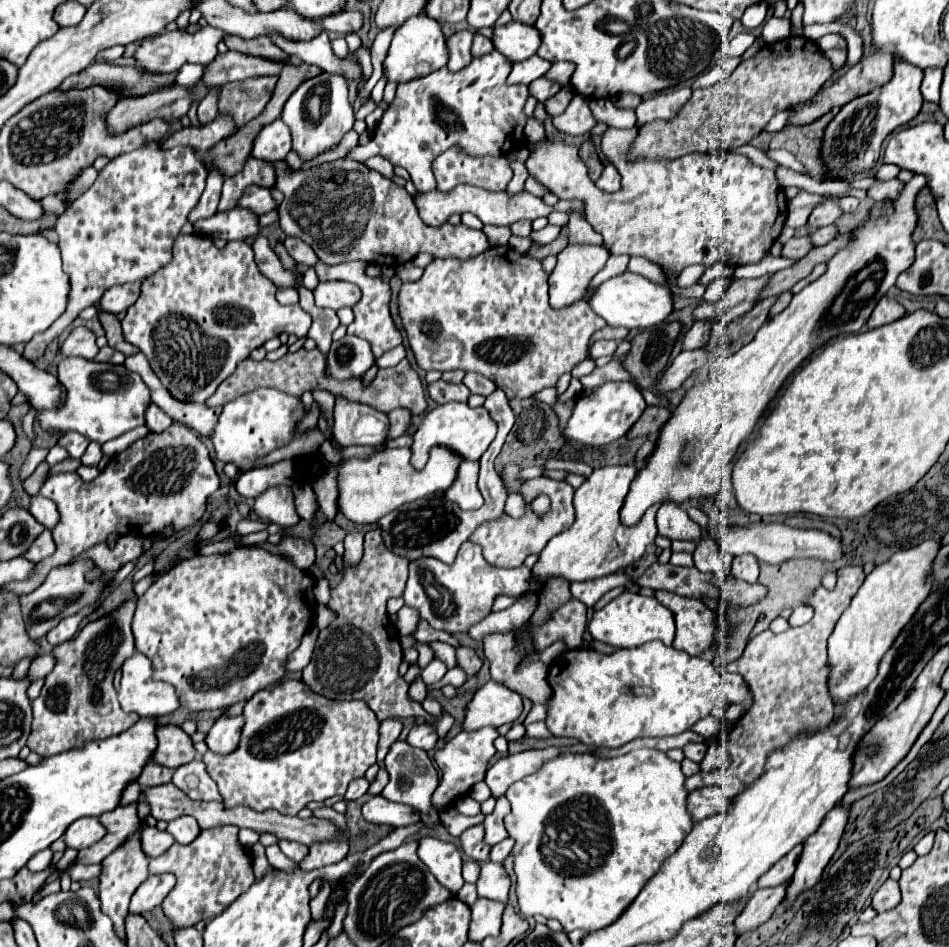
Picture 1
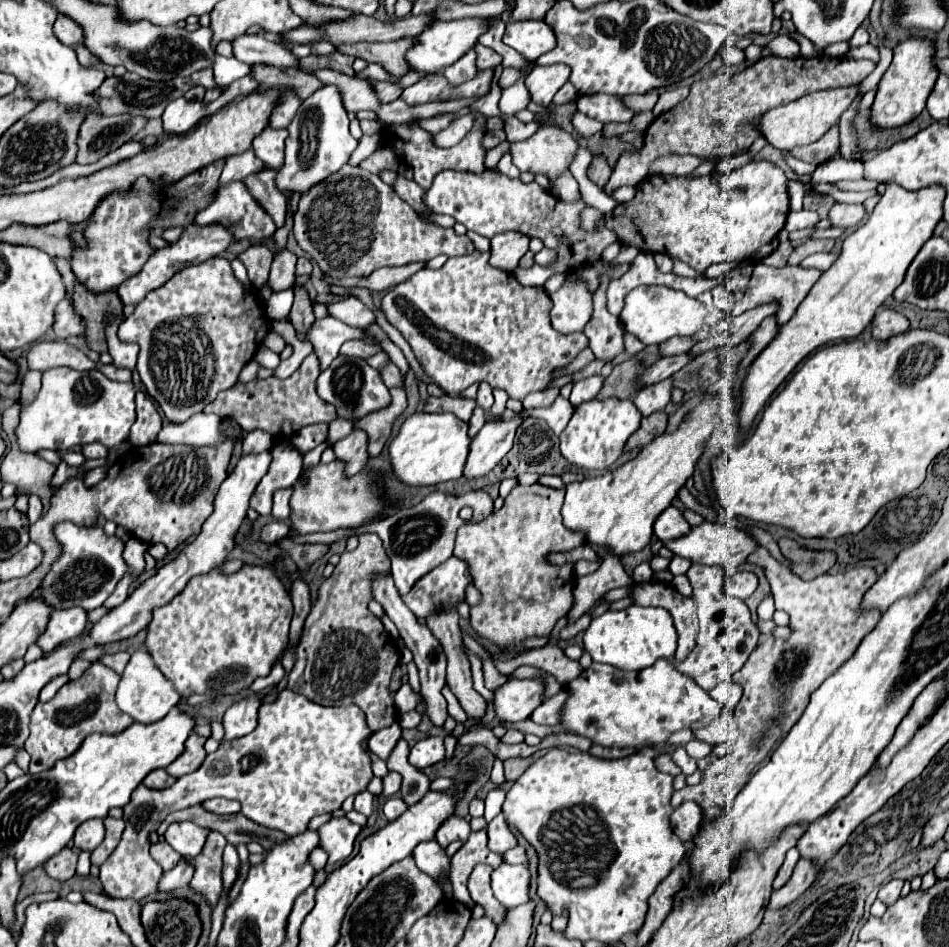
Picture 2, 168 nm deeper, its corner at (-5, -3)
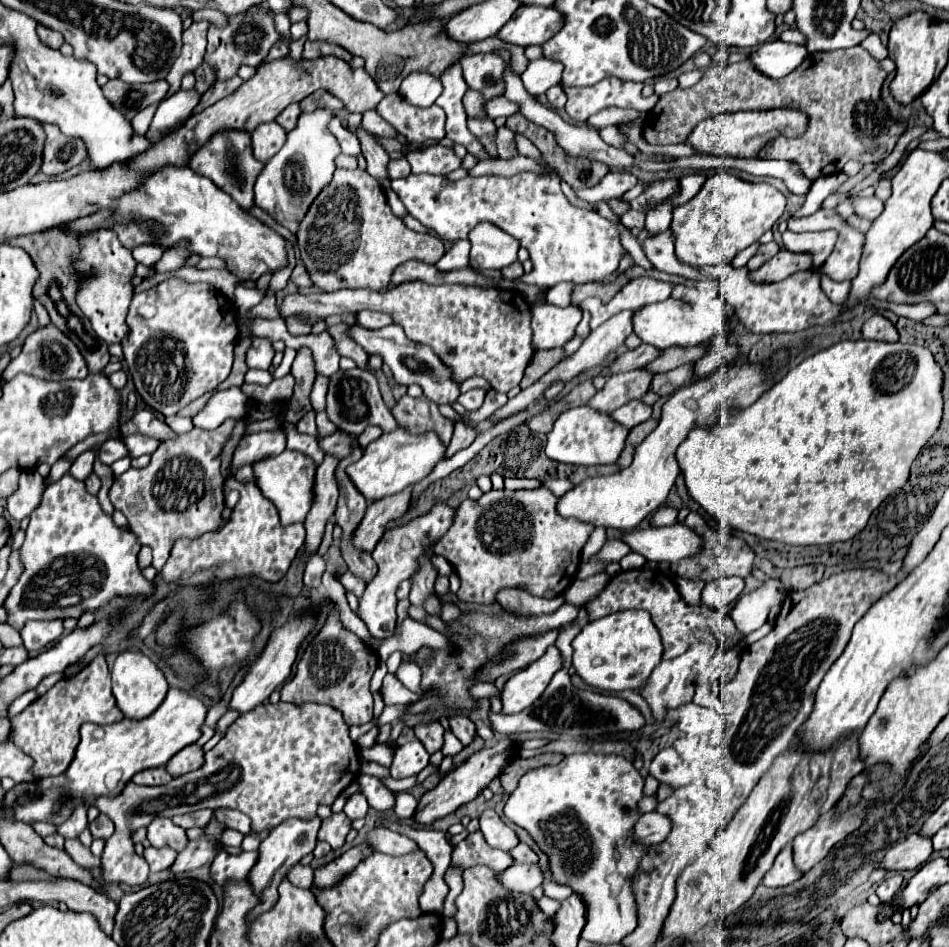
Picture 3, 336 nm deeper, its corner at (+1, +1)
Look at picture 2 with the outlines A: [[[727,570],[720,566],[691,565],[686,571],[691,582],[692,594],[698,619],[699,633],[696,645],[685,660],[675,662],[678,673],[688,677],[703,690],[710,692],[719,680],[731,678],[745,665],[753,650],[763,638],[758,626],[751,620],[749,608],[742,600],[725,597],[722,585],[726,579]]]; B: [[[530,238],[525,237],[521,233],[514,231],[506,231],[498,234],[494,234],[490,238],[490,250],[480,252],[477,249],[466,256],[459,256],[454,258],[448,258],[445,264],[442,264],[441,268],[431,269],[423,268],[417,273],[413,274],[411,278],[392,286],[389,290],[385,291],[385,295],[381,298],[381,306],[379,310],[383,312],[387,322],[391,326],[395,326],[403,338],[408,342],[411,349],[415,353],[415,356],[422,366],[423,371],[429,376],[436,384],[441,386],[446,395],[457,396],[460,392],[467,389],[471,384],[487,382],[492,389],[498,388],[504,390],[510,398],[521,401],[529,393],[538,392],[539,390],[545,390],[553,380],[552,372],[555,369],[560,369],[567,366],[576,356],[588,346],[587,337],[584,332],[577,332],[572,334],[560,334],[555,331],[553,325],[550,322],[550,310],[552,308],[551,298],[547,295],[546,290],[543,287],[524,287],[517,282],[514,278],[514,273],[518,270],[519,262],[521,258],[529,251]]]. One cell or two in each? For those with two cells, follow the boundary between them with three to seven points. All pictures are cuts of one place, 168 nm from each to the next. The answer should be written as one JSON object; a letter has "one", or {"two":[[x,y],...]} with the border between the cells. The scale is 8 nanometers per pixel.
{"A":"one","B":{"two":[[489,251],[487,260],[494,268],[513,273]]}}

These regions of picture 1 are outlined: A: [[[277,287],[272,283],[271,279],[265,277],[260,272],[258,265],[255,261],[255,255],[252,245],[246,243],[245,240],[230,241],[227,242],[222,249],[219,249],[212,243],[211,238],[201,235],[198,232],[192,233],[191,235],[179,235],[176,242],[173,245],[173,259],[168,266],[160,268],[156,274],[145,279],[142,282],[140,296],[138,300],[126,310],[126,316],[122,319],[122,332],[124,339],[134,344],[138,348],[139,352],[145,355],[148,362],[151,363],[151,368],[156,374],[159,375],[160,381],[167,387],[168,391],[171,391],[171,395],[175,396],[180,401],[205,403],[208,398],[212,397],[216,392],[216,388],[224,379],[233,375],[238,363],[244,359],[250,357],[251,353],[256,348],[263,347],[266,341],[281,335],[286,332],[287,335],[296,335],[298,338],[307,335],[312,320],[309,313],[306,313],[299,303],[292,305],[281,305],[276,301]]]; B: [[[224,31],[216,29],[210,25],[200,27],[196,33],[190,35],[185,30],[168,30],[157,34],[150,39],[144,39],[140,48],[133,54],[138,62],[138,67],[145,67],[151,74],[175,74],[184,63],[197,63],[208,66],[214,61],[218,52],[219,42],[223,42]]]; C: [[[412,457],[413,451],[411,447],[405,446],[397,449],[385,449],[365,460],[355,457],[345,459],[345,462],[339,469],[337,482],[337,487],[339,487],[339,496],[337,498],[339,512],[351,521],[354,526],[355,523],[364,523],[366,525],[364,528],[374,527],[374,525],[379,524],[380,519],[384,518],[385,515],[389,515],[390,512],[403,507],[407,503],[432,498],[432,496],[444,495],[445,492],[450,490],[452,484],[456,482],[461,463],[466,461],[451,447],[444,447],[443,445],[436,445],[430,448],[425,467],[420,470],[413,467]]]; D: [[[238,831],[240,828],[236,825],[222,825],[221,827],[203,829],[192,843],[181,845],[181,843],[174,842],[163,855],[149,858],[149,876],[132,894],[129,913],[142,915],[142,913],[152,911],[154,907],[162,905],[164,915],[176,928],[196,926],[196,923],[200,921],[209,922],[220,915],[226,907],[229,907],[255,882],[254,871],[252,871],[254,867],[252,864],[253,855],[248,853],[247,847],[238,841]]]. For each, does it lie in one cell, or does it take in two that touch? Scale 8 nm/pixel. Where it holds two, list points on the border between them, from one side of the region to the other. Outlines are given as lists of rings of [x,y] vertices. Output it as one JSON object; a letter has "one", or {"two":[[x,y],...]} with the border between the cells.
{"A":"one","B":"one","C":"one","D":{"two":[[149,875],[167,872],[175,878],[173,886],[161,904]]}}

